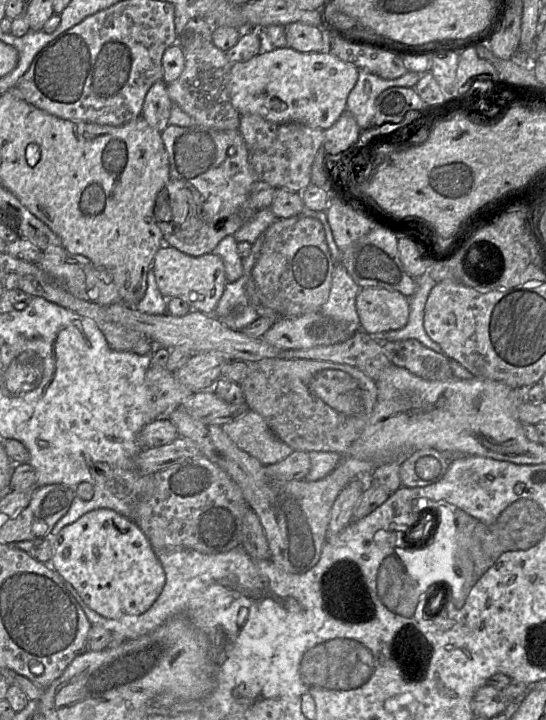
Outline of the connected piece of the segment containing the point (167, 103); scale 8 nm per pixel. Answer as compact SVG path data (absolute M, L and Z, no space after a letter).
M159 80L149 88L141 113L144 120L160 133L169 125L172 107L172 100L167 93L166 85L163 80Z

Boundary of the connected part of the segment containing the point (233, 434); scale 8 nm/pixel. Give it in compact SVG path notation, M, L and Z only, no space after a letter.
M253 411L222 425L221 429L239 449L256 458L263 466L278 463L293 451L279 440L265 420Z

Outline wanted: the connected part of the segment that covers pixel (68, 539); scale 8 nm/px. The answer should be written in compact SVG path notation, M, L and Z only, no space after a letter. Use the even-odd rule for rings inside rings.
M100 508L87 512L86 514L82 515L78 520L76 520L74 523L65 526L57 534L57 536L52 535L51 543L52 542L53 542L54 552L53 552L53 557L50 561L51 567L56 572L58 572L65 581L67 581L73 586L73 588L79 593L79 595L81 596L81 598L89 608L91 608L97 614L99 614L100 616L106 619L115 620L115 619L120 619L124 616L137 616L143 614L154 604L156 599L161 594L161 591L165 585L166 577L164 570L154 550L152 549L152 546L150 545L150 542L148 541L147 537L144 535L144 533L141 531L141 529L138 527L138 525L135 522L133 522L131 519L123 515L118 514L113 510Z

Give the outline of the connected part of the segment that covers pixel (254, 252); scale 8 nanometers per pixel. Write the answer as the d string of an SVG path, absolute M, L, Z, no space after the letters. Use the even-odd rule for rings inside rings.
M262 234L252 244L250 254L242 258L244 274L238 280L225 284L223 294L214 309L213 316L231 330L242 331L260 317L249 303L246 286L251 279L251 271L260 256L263 244Z

